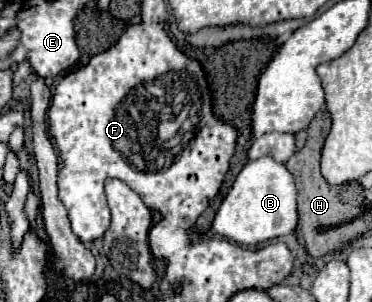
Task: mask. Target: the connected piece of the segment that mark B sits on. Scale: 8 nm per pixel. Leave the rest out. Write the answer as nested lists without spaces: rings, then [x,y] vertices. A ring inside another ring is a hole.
[[[262,156],[254,162],[248,162],[240,170],[230,192],[222,200],[220,210],[216,212],[212,228],[216,234],[242,246],[258,246],[266,240],[294,232],[296,222],[296,186],[292,174],[284,164],[270,156]]]

